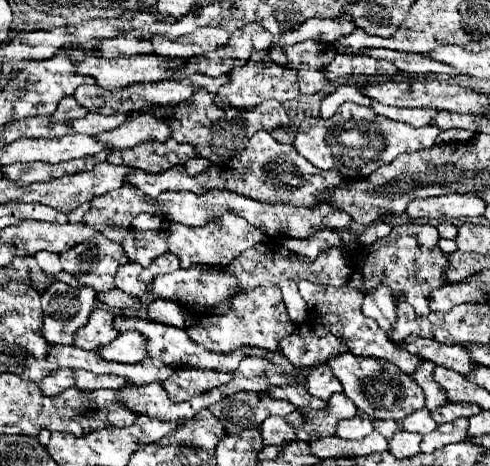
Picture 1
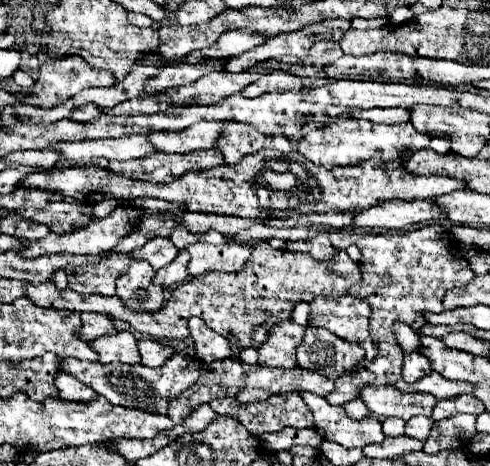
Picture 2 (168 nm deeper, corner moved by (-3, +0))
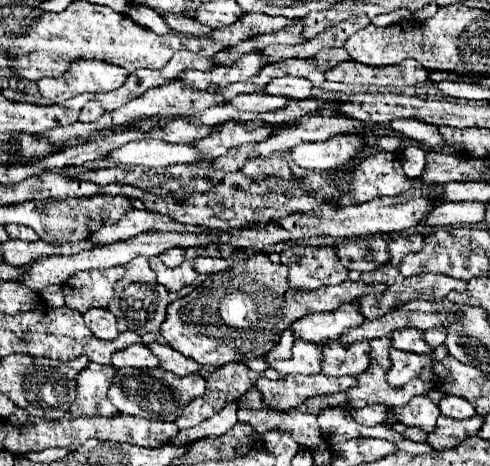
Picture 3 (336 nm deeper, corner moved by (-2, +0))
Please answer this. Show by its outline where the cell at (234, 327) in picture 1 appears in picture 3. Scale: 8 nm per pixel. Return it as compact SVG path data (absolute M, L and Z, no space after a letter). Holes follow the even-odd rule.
M297 340L293 344L293 358L275 360L275 370L279 370L281 374L319 374L321 372L319 346Z

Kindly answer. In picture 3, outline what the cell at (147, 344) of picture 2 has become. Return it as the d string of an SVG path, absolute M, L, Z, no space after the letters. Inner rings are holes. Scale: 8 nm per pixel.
M149 344L151 352L159 358L161 368L169 370L177 376L191 376L191 374L201 374L203 366L197 364L191 358L185 358L181 352L173 350L171 346L163 346L163 344Z

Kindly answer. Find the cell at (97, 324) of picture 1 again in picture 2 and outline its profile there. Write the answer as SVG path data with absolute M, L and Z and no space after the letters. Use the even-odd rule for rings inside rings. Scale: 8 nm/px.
M126 330L116 332L112 336L100 336L96 340L90 340L88 344L92 344L92 350L96 350L98 360L102 364L108 364L108 362L136 364L136 362L140 362L136 338Z

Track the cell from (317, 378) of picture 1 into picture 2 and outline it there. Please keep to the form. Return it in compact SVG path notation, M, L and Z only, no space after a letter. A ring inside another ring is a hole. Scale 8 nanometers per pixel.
M428 224L428 226L422 226L420 230L412 230L404 234L365 234L359 230L351 233L333 231L328 234L336 249L345 250L348 246L355 244L362 252L362 258L360 258L362 280L360 284L352 286L348 294L356 298L364 298L372 306L370 332L372 332L372 340L378 346L378 356L377 360L361 361L354 372L342 374L340 378L336 378L334 380L336 388L334 392L326 396L326 400L330 404L342 406L344 402L354 400L358 396L358 388L364 384L392 384L400 388L400 392L425 392L436 396L438 400L448 400L460 394L472 394L472 384L444 380L444 376L440 376L436 371L432 371L431 376L418 380L417 384L405 382L400 374L402 354L392 332L392 324L396 320L408 322L410 327L417 331L426 324L424 310L440 312L444 294L452 290L454 286L468 284L468 280L474 278L470 264L464 260L458 246L452 242L450 234L438 224ZM432 262L442 262L442 278L440 278L440 270Z

